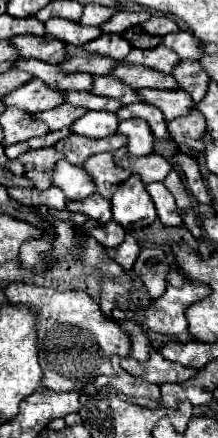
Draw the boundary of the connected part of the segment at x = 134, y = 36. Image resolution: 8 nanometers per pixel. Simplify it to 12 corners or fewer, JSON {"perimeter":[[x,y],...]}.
{"perimeter":[[140,26],[126,30],[122,36],[130,46],[156,48],[160,36],[146,34]]}

